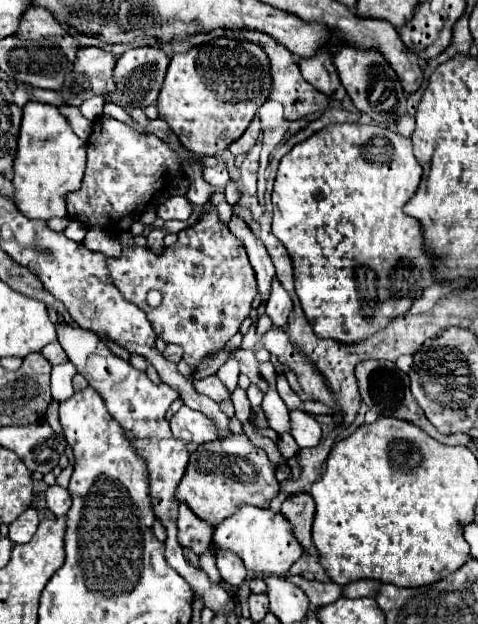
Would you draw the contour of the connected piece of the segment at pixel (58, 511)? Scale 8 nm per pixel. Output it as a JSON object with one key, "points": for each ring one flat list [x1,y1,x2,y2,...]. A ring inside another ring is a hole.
{"points":[[51,485,47,491,45,491,45,501,47,501,47,507,51,509,53,515,65,515,71,507,71,495,65,487,61,485]]}

